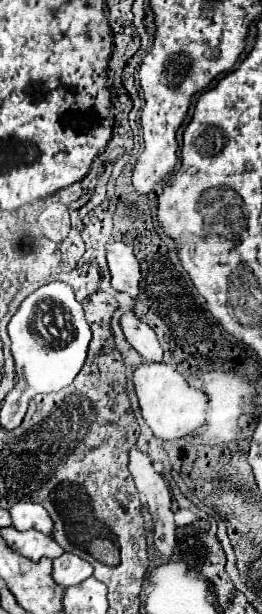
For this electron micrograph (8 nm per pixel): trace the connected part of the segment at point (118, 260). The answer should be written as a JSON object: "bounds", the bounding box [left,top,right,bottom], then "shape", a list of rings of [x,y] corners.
{"bounds":[105,243,141,299],"shape":[[[109,243],[105,249],[107,249],[107,263],[113,289],[125,291],[135,299],[139,293],[141,271],[133,249],[125,243]]]}

